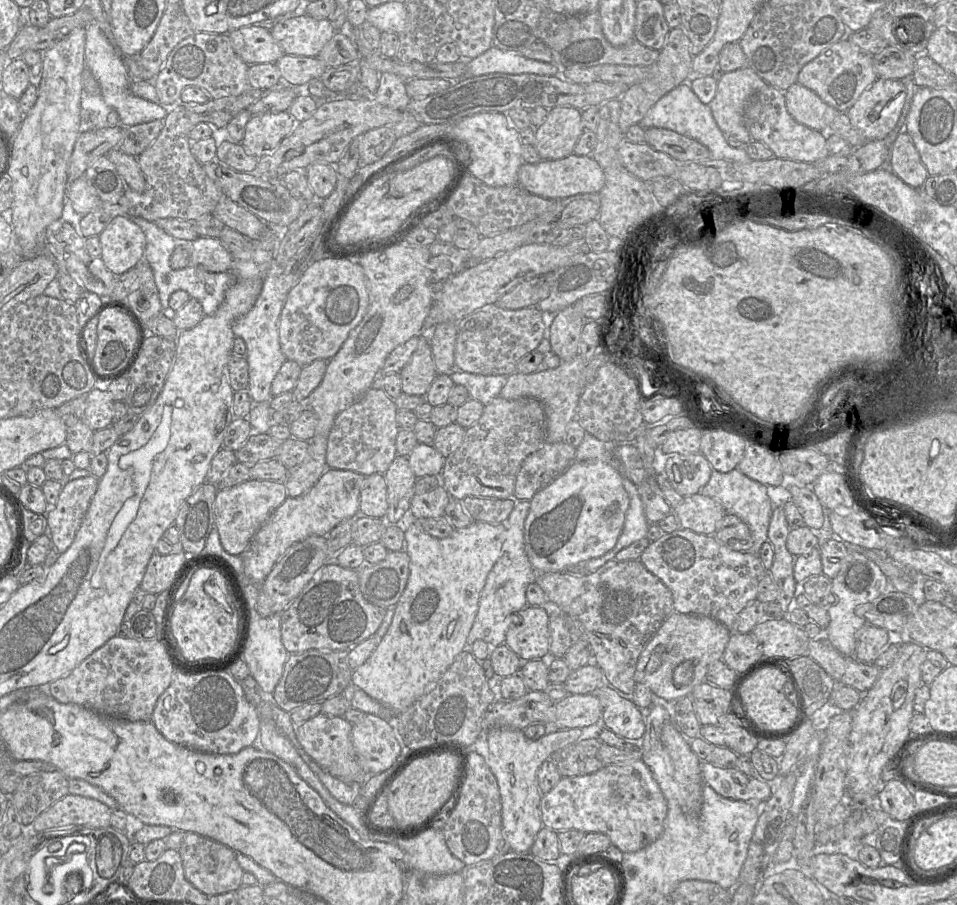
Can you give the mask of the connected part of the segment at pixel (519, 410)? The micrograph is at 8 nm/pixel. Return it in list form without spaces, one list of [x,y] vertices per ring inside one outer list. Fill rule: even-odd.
[[[500,396],[485,405],[481,418],[466,429],[460,447],[446,457],[440,474],[441,483],[451,498],[463,500],[466,497],[513,498],[516,477],[523,461],[539,450],[546,442],[548,419],[541,401],[533,397],[507,400]]]

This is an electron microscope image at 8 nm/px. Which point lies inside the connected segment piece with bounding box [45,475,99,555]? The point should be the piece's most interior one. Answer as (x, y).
(63, 519)

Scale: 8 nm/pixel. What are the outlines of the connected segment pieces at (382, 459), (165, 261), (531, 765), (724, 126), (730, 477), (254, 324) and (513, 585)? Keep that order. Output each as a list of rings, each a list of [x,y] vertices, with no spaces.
[[[369,388],[337,416],[328,438],[328,468],[354,471],[363,476],[384,474],[388,470],[398,455],[396,439],[400,428],[396,416],[399,410],[394,400],[383,389]]]
[[[130,217],[145,234],[146,247],[144,260],[152,269],[154,281],[158,290],[162,310],[168,310],[171,294],[177,290],[184,290],[192,298],[199,301],[204,316],[213,314],[222,303],[225,293],[234,282],[234,275],[229,272],[209,272],[199,266],[190,265],[192,241],[177,241],[162,230],[156,223],[140,217]]]
[[[493,729],[487,733],[489,755],[487,765],[497,779],[502,803],[502,830],[511,851],[528,853],[536,835],[543,827],[541,819],[542,794],[537,772],[543,762],[561,749],[573,745],[587,730],[550,729],[538,740],[528,739],[522,730]]]
[[[749,67],[722,74],[717,82],[716,95],[709,106],[724,134],[733,135],[746,144],[754,141],[745,125],[745,106],[749,98],[765,84]]]
[[[736,468],[727,473],[712,470],[709,481],[699,492],[719,502],[726,514],[736,515],[748,525],[753,538],[753,547],[748,551],[759,555],[762,544],[768,540],[768,527],[772,515],[772,503],[766,489],[767,486],[747,477]]]
[[[270,269],[263,281],[262,290],[252,307],[244,316],[232,324],[232,332],[246,344],[248,363],[248,394],[253,404],[271,400],[272,382],[287,358],[282,352],[279,338],[280,317],[291,289],[297,285],[301,276],[283,274],[283,269]]]
[[[517,501],[515,508],[506,521],[506,540],[502,553],[487,576],[482,590],[479,608],[467,638],[470,649],[476,640],[483,640],[491,647],[505,643],[506,633],[511,623],[511,615],[523,609],[527,604],[526,590],[535,582],[538,573],[532,567],[525,550],[524,526],[530,510],[530,501]]]

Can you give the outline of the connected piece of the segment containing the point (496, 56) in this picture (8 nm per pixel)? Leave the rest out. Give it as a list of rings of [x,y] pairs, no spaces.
[[[492,46],[477,58],[467,61],[466,75],[464,77],[475,77],[493,73],[510,75],[528,73],[540,76],[556,76],[560,74],[560,70],[552,63],[528,59],[520,52],[503,51]]]

